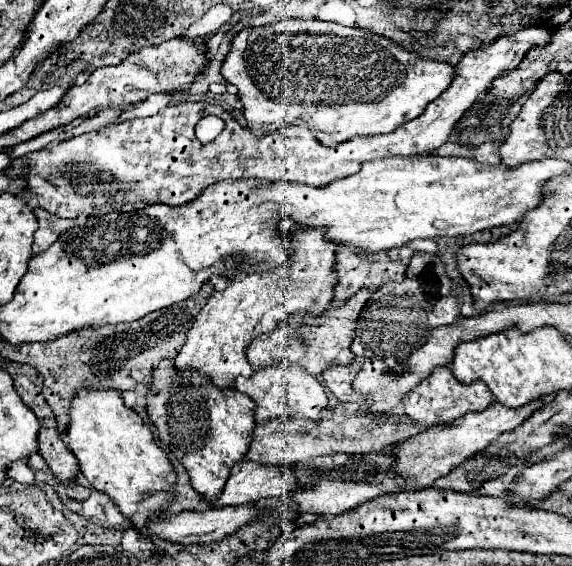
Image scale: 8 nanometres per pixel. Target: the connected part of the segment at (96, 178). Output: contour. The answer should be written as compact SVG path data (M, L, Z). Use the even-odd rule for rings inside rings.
M530 24L530 26L524 26L520 32L516 32L514 36L496 38L492 42L486 42L482 48L464 54L462 60L458 62L458 72L454 74L454 82L448 86L448 90L442 92L434 102L430 102L428 108L424 110L424 114L398 126L390 134L380 134L380 136L370 136L370 138L358 136L358 138L342 142L334 148L322 146L312 136L312 132L302 126L284 126L274 134L266 134L266 136L258 138L250 128L242 128L226 110L222 110L218 106L212 106L206 102L184 102L184 104L176 104L176 106L166 106L164 110L160 110L156 116L150 116L150 118L132 118L132 120L124 120L118 124L110 124L98 132L82 134L72 140L58 142L54 146L44 148L44 150L26 154L20 158L22 168L24 168L22 174L28 180L28 188L36 196L38 206L58 218L78 218L82 214L102 216L108 212L136 212L136 210L146 208L150 204L180 206L180 204L186 204L186 202L198 198L206 186L216 184L218 180L258 178L258 180L266 180L266 182L292 180L292 182L302 182L308 186L326 186L338 178L346 178L346 176L358 172L360 166L368 160L388 158L388 156L426 154L430 150L436 150L444 142L448 142L448 136L454 130L454 124L472 108L472 104L478 100L478 96L490 88L492 80L514 70L522 62L522 58L526 56L526 52L530 48L548 44L552 34L554 34L554 30L550 30L548 26ZM208 114L222 118L226 122L226 126L214 142L202 144L194 136L194 126L198 124L200 118L204 118Z

